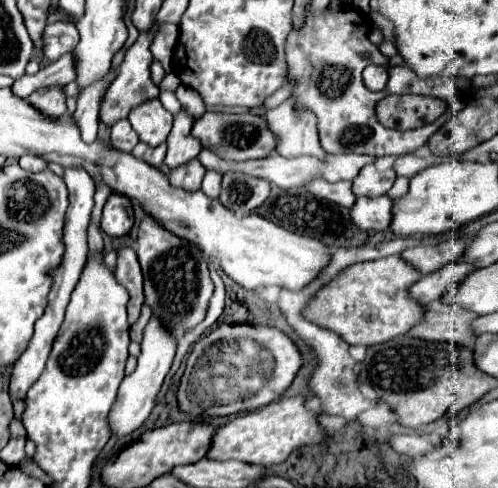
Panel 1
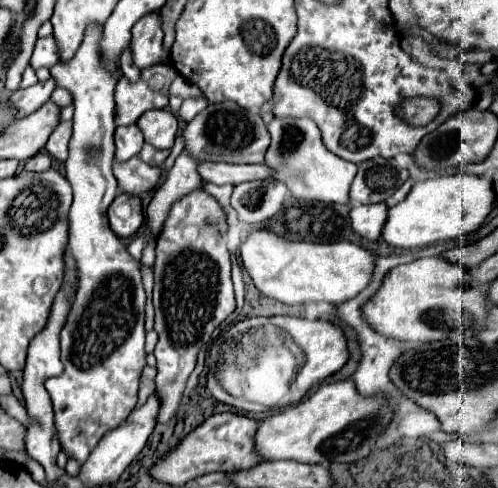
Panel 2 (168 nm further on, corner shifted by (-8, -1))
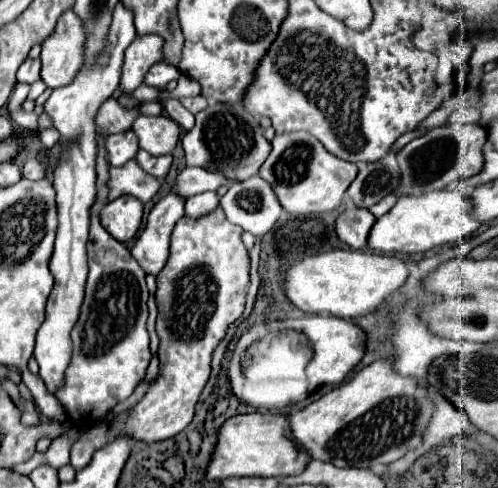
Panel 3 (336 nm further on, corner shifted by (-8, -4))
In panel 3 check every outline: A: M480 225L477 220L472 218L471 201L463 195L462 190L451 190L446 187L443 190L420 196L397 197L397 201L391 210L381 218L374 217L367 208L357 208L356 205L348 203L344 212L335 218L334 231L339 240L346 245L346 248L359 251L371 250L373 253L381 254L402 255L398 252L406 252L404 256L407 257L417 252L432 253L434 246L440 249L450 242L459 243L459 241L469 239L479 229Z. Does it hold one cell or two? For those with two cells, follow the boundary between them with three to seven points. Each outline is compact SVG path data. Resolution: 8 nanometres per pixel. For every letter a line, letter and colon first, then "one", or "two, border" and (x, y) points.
A: two, border (377, 218), (373, 222), (366, 238), (367, 249)

